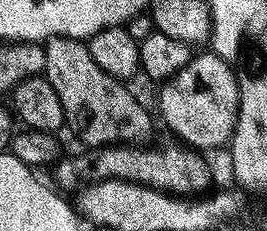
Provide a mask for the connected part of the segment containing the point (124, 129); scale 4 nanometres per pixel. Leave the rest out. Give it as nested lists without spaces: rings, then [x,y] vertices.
[[[57,37],[44,46],[47,55],[44,76],[48,77],[51,87],[55,87],[59,100],[63,102],[63,111],[68,128],[74,129],[89,147],[110,147],[112,145],[133,145],[141,143],[153,129],[153,121],[149,113],[137,102],[135,94],[129,90],[128,84],[116,81],[95,59],[91,59],[91,51],[84,41],[68,41],[66,37]]]

